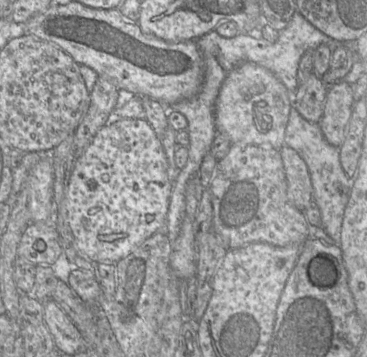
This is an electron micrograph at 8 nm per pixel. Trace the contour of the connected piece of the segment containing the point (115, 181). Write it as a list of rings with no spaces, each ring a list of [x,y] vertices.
[[[124,118],[106,123],[97,131],[84,153],[75,160],[63,199],[74,248],[94,263],[116,263],[152,235],[167,235],[172,189],[161,137],[156,135],[149,122],[141,118]]]

